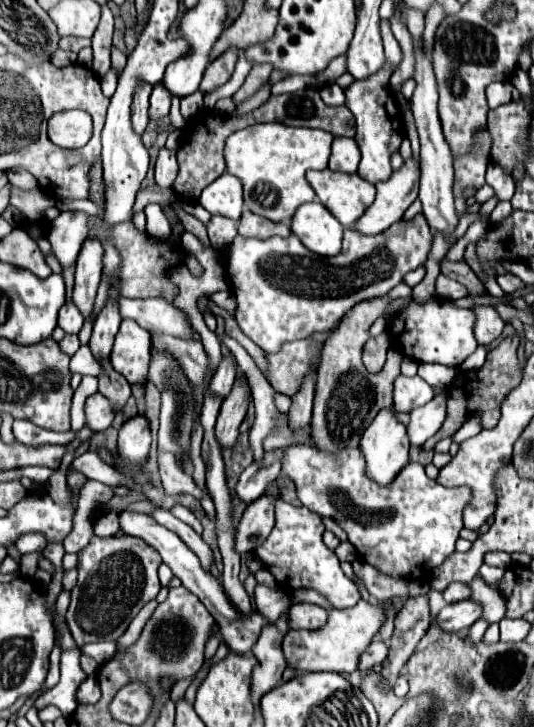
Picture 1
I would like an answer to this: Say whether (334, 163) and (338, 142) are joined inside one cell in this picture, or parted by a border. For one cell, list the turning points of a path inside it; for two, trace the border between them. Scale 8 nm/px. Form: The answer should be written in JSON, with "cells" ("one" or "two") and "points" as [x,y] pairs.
{"cells":"one","points":[[342,154]]}

